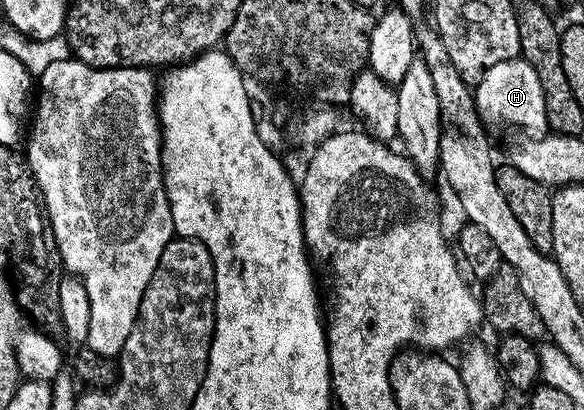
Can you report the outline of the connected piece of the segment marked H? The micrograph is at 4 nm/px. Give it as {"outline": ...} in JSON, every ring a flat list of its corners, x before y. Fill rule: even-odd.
{"outline":[[523,58,498,62,498,66,490,66,480,83,474,88,474,108,481,112,488,120,496,124,509,124,512,128,525,128,528,134,544,134,549,131,548,119,546,118,546,98,542,94,542,82,538,82,538,74,530,62]]}

